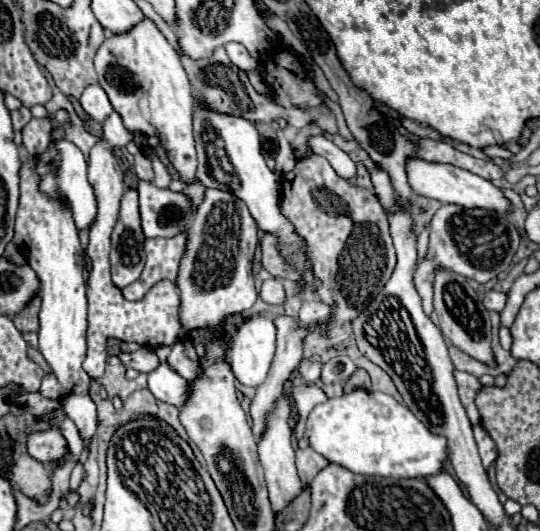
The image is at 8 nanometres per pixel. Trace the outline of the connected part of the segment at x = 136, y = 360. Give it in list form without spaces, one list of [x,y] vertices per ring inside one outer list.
[[[140,348],[138,352],[132,354],[120,354],[120,360],[124,366],[132,366],[142,372],[152,372],[160,366],[160,360],[152,348]]]

